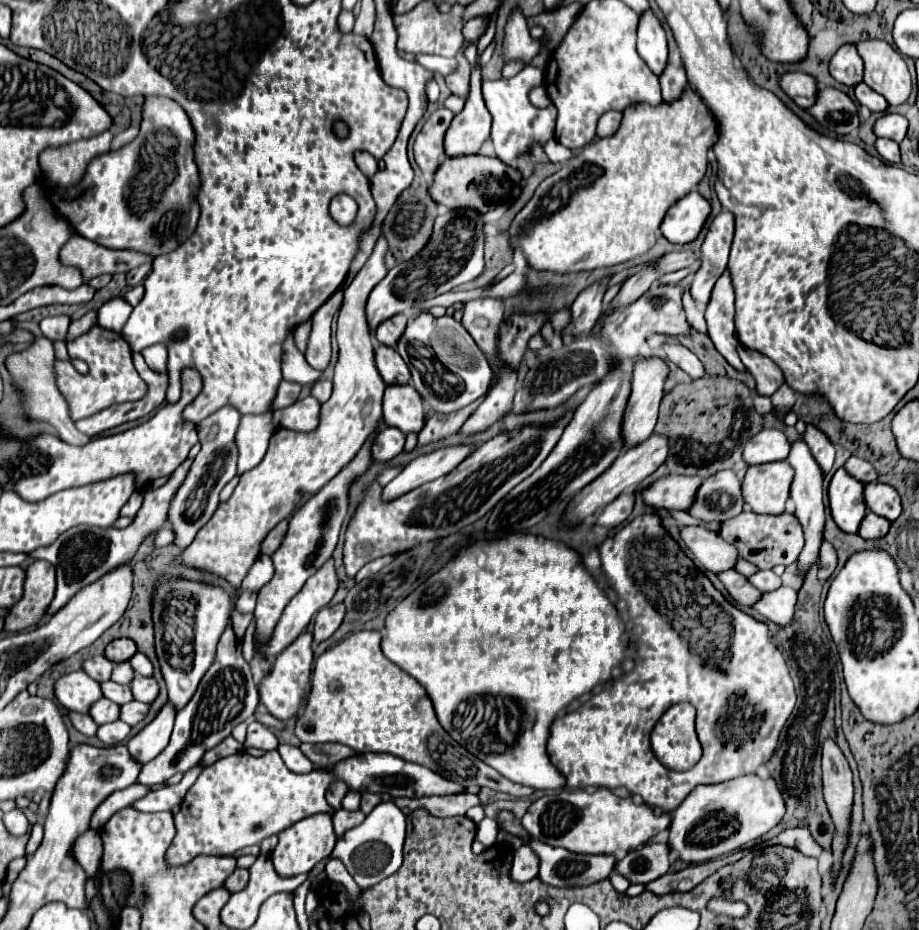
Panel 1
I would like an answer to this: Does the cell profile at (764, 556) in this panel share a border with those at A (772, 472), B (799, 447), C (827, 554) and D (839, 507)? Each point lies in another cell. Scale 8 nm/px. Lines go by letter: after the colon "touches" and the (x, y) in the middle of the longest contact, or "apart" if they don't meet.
A: touches (767, 514)
B: touches (803, 535)
C: apart
D: apart

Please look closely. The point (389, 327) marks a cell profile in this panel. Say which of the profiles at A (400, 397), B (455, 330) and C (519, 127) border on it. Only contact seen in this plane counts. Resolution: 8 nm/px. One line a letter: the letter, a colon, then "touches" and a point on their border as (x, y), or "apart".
A: apart
B: touches (401, 334)
C: apart

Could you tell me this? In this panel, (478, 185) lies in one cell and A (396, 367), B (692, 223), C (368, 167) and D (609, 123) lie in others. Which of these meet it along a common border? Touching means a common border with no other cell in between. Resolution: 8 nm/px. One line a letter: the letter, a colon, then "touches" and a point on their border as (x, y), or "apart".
A: apart
B: apart
C: apart
D: apart

